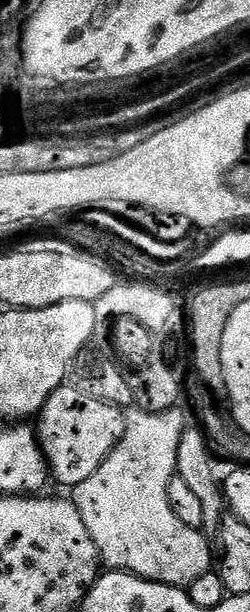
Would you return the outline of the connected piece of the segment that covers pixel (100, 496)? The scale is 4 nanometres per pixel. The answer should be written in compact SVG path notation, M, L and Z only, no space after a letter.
M139 408L129 409L124 419L124 435L122 436L120 443L112 449L110 456L106 456L102 468L98 468L98 472L94 472L94 476L90 476L90 480L82 480L82 484L78 484L71 491L71 501L75 502L78 512L82 516L82 524L86 524L86 532L90 532L90 536L98 548L98 552L100 553L100 557L105 567L111 568L116 572L134 574L137 578L142 578L149 582L161 582L167 586L178 586L181 588L191 586L194 580L198 580L198 576L207 574L213 569L214 558L212 562L212 550L208 547L207 540L203 538L205 535L194 528L186 528L186 524L182 524L182 520L178 520L178 516L174 516L173 510L170 509L168 485L172 478L177 477L176 460L178 458L178 444L182 440L185 429L186 423L184 423L184 414L180 411L180 408L163 410L157 414Z

